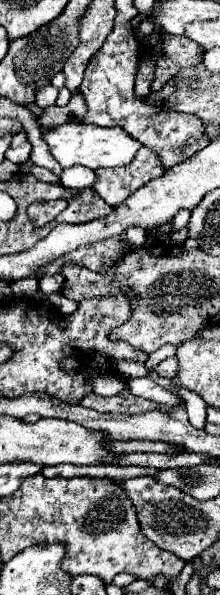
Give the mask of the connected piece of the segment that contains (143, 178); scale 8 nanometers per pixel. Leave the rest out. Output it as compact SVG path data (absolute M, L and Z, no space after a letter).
M142 147L136 153L136 159L128 163L128 167L112 167L104 171L94 171L94 191L112 207L124 203L136 189L148 183L154 177L164 173L162 159L148 147Z

